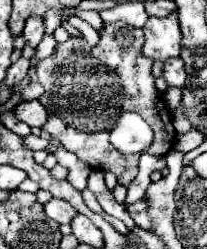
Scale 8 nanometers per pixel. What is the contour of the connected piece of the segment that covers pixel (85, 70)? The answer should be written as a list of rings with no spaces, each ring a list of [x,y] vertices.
[[[114,22],[102,26],[100,42],[90,46],[86,38],[72,36],[64,44],[58,44],[54,54],[44,58],[36,72],[44,94],[38,98],[48,110],[48,122],[42,126],[48,134],[60,140],[62,148],[74,152],[82,162],[94,170],[112,172],[118,178],[118,184],[128,186],[138,174],[138,156],[120,154],[108,140],[110,130],[124,112],[138,112],[154,130],[154,142],[148,148],[154,156],[164,156],[172,150],[176,130],[172,126],[172,112],[162,110],[162,118],[156,110],[158,90],[154,86],[152,60],[142,54],[144,34],[138,28],[132,28],[124,22]]]

